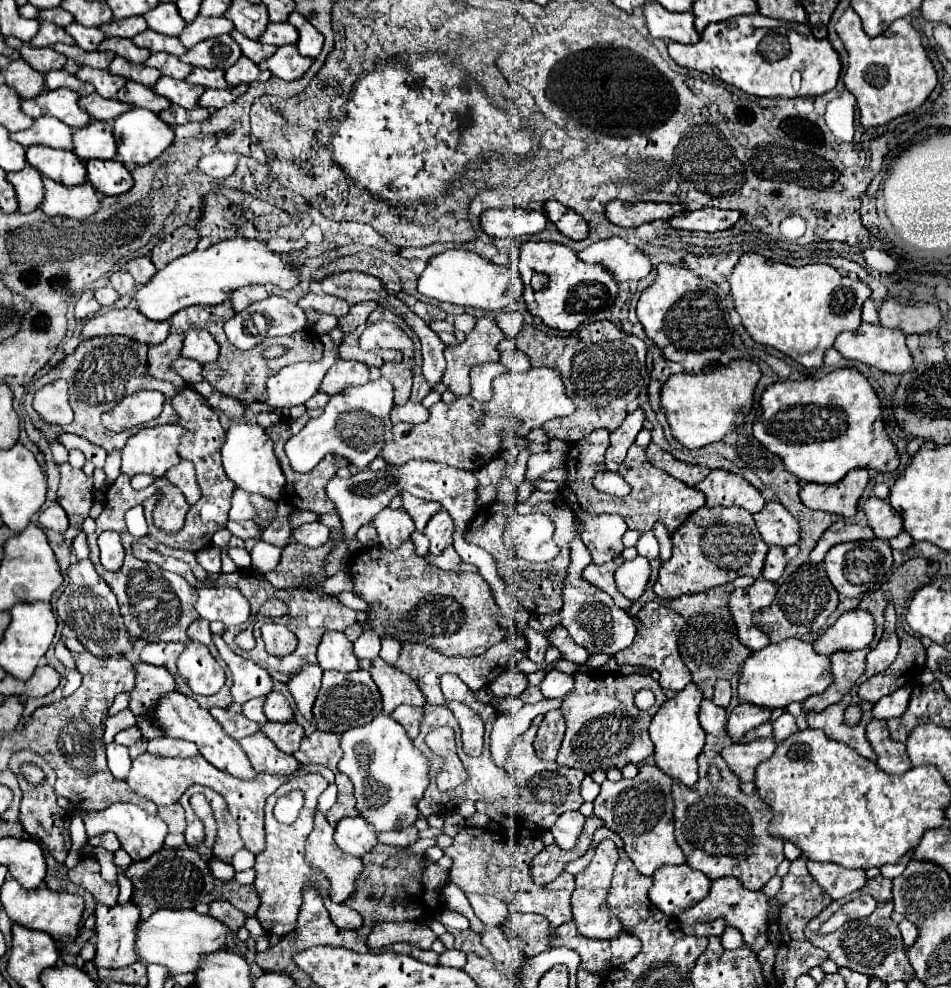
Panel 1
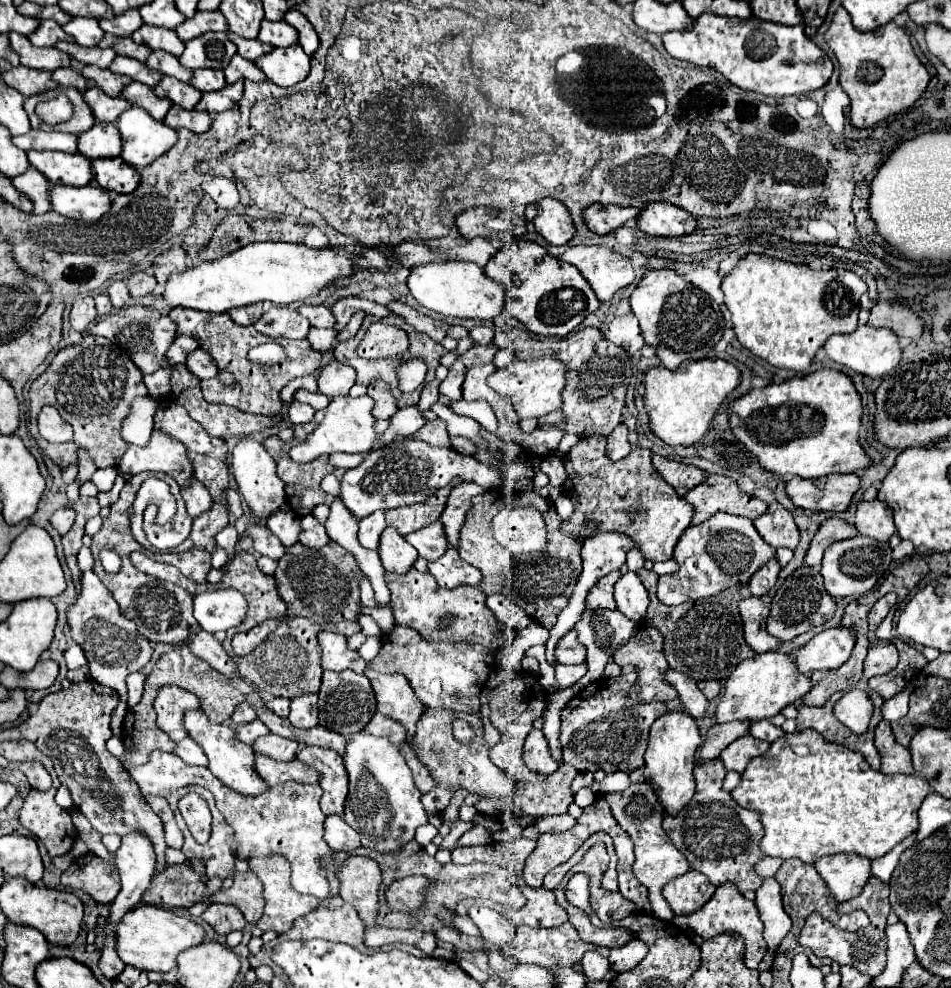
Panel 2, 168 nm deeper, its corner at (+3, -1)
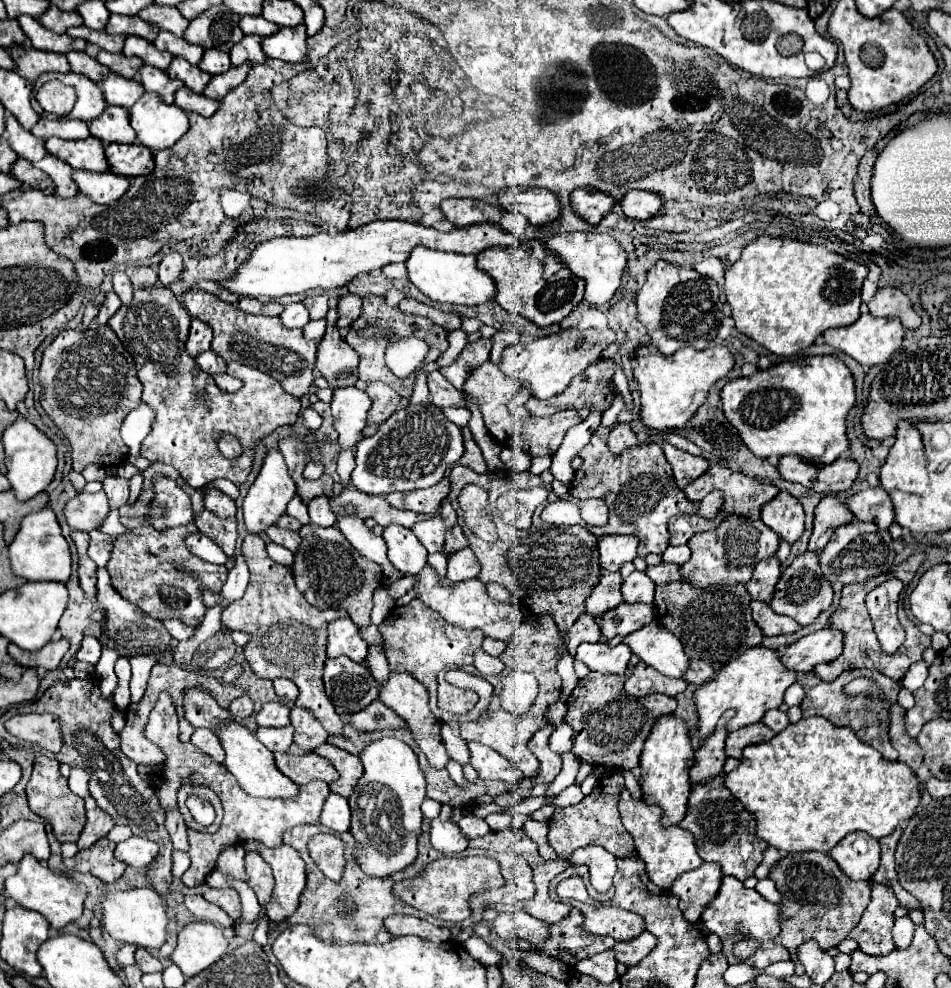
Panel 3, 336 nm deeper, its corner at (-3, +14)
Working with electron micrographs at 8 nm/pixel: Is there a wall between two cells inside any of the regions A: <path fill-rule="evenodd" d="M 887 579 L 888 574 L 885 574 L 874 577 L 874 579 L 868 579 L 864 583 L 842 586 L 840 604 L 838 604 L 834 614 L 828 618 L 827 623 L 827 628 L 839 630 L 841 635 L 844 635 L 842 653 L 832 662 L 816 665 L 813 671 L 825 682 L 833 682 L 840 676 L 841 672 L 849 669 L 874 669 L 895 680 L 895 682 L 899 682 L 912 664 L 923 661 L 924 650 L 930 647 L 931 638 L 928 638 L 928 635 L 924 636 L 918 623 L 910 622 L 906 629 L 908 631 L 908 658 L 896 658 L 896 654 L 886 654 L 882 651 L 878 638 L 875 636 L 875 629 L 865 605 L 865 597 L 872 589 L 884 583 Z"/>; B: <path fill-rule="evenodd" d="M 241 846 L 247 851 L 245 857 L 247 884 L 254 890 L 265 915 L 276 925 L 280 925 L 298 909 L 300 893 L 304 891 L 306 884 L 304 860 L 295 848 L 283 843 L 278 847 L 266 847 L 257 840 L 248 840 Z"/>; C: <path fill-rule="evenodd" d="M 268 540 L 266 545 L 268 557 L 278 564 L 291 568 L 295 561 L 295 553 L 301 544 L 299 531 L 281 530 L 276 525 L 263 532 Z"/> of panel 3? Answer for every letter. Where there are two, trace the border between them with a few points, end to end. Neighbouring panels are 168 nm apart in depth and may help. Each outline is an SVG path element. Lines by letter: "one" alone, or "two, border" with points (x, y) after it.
A: one
B: two, border (247, 851), (254, 850), (265, 861), (272, 872), (274, 885), (271, 898), (264, 908)
C: two, border (268, 541), (271, 540), (281, 544), (294, 553)

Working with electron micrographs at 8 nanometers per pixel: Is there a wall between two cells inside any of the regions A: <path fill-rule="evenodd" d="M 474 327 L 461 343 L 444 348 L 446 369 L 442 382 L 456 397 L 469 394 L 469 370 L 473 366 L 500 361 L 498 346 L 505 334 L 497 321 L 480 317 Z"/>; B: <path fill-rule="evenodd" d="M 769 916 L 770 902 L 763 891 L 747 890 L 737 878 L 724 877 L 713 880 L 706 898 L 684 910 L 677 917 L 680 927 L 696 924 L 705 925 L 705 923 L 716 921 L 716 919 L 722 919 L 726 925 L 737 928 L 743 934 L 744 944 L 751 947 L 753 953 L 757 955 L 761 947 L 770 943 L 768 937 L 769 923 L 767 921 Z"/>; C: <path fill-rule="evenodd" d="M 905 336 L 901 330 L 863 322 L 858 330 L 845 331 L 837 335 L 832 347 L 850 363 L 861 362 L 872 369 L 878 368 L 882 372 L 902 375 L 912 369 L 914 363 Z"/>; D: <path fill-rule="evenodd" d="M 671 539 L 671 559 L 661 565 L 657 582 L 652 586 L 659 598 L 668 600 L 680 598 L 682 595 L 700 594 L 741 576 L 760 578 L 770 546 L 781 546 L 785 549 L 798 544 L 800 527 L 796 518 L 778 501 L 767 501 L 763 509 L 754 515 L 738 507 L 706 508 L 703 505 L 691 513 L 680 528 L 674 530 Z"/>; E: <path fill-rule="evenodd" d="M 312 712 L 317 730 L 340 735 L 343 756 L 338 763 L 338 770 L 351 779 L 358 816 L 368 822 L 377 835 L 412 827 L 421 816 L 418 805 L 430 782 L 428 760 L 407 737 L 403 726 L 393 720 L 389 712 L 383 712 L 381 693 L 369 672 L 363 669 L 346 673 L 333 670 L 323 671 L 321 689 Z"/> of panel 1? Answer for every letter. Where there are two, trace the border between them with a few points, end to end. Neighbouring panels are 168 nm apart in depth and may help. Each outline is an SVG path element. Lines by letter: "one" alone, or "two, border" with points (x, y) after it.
A: one
B: one
C: one
D: two, border (753, 515), (756, 530), (769, 547)
E: two, border (383, 712), (377, 714), (368, 723), (359, 727), (349, 728), (340, 735)

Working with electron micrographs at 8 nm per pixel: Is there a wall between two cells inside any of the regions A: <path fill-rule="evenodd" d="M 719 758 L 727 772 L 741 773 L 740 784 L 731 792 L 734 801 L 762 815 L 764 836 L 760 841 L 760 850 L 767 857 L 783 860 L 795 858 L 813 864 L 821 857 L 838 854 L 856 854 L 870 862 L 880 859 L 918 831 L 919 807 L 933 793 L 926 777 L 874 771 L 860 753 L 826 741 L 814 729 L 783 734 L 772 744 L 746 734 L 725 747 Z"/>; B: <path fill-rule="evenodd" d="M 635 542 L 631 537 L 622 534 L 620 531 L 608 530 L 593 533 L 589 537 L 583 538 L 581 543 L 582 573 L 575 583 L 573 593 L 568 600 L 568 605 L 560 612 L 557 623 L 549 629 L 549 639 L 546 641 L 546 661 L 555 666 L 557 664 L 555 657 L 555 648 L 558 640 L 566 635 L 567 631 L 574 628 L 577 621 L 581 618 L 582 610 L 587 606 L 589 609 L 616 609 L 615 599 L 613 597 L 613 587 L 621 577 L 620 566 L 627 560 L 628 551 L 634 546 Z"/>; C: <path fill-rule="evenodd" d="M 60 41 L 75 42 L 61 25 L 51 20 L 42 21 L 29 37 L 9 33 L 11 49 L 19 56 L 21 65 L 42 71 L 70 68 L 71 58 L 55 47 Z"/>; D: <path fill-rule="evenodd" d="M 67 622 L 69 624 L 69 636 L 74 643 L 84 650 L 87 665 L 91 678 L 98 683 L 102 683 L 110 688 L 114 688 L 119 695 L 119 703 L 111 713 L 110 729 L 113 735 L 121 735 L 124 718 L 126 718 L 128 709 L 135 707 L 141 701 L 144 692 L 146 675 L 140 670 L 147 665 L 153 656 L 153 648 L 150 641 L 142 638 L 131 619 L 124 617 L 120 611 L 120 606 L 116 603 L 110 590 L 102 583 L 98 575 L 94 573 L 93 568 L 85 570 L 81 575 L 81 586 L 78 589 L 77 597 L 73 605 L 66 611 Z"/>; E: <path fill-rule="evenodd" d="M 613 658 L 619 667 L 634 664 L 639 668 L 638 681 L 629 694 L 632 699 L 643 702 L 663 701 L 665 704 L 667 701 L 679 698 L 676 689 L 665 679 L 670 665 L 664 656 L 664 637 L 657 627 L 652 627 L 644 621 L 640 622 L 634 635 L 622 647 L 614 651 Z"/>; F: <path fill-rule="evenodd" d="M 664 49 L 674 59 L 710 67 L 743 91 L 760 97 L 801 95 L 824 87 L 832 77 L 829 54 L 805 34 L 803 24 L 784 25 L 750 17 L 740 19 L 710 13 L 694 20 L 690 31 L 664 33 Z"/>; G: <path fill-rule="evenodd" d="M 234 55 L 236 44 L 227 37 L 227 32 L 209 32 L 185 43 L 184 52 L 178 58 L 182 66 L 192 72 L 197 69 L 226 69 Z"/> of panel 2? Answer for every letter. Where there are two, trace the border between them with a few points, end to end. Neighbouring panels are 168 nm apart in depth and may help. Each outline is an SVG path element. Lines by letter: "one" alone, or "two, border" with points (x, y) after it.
A: two, border (771, 744), (765, 753), (755, 756), (746, 765), (741, 774)
B: two, border (618, 570), (612, 570), (602, 576), (589, 589), (584, 600), (587, 605)
C: two, border (28, 37), (33, 44), (38, 46), (54, 46)
D: two, border (139, 672), (132, 672), (125, 679), (128, 708)
E: one
F: one
G: one

